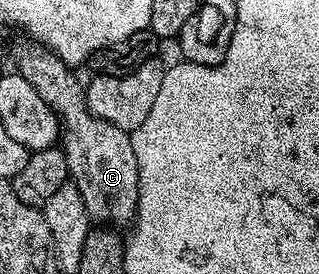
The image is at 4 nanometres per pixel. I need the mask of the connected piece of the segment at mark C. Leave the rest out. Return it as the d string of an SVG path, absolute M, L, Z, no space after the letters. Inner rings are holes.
M29 44L30 46L22 46L18 50L18 66L16 66L17 73L24 76L24 80L28 80L28 84L32 84L32 88L36 88L36 92L40 92L40 96L43 97L44 102L54 109L55 114L58 116L60 123L60 149L63 154L66 155L66 168L69 177L72 179L72 185L80 192L80 196L84 200L84 208L88 212L91 223L94 224L106 224L102 222L111 222L114 226L126 226L129 227L133 223L138 212L138 165L136 164L136 152L132 152L132 140L130 134L127 131L116 128L116 124L108 124L104 120L95 118L90 113L88 104L86 103L86 88L83 79L78 79L73 69L67 66L64 60L60 60L55 54L50 53L45 46L41 44Z

